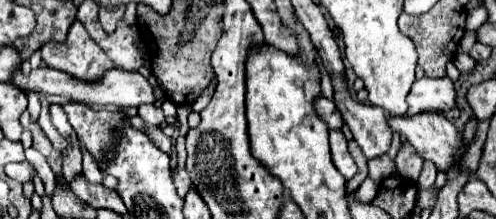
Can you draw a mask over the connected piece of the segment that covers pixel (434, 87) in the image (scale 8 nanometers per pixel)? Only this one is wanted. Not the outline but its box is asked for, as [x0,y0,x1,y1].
[406,77,456,116]

